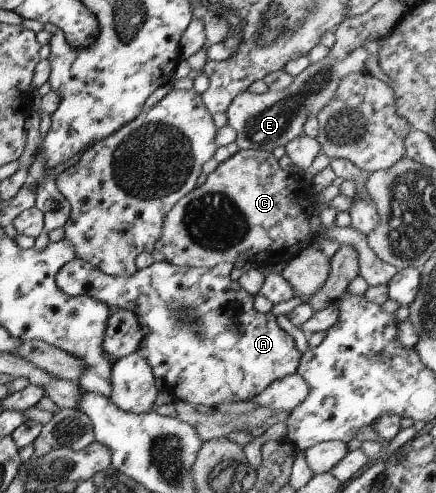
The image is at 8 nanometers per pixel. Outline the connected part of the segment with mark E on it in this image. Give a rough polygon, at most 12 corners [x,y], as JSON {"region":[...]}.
{"region":[[362,48],[327,54],[285,90],[237,94],[224,112],[239,149],[265,150],[302,135]]}

